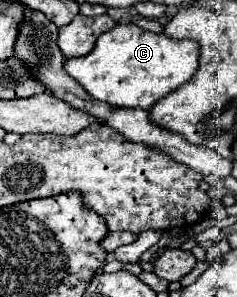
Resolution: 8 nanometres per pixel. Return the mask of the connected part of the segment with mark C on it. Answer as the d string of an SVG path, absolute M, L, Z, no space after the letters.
M116 24L104 32L96 48L82 56L66 60L66 72L96 100L118 108L144 108L150 110L160 98L176 90L198 68L200 46L194 40L174 40L164 32L148 32L136 24Z

